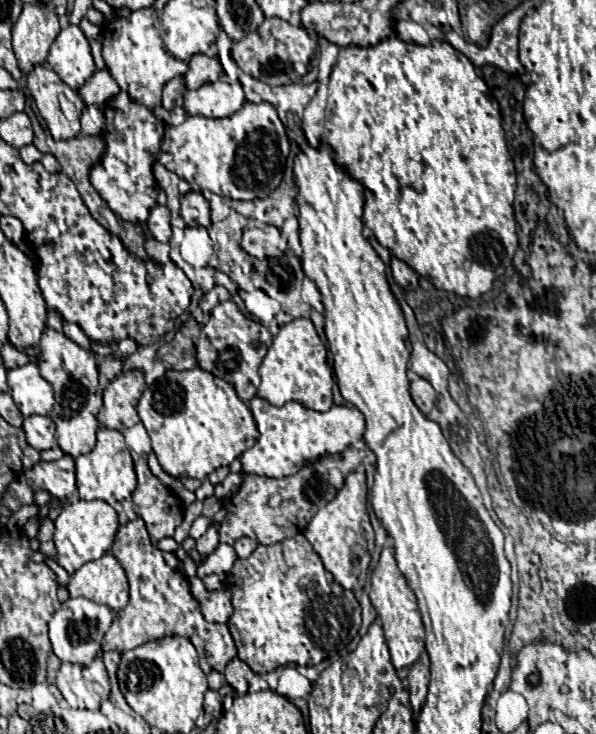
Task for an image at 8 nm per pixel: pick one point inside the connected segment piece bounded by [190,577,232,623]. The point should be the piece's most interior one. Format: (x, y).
(216, 606)

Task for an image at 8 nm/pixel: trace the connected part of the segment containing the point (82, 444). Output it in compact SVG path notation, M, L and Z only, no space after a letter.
M46 329L40 341L40 361L38 361L42 377L54 389L54 409L50 413L56 423L56 443L64 451L64 455L80 457L94 449L98 421L96 413L102 405L102 395L98 393L98 365L96 357L90 351L84 351L64 333L56 333L54 329Z

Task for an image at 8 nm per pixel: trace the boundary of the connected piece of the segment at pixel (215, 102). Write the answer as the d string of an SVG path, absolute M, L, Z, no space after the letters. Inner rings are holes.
M216 81L202 85L196 91L186 91L184 95L184 109L190 115L202 117L230 117L242 105L246 97L239 82L234 84Z

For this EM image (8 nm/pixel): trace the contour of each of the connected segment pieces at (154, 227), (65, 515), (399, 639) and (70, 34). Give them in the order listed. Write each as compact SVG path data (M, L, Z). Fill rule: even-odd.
M156 205L150 215L148 215L148 221L146 221L150 233L154 235L154 239L162 241L162 243L168 243L172 231L170 231L170 211L168 207L164 205Z
M74 501L56 519L54 543L58 549L56 563L68 573L74 573L84 563L100 559L110 551L118 533L118 513L106 501Z
M384 547L380 561L372 573L372 591L370 591L370 599L378 611L378 617L382 621L384 627L384 635L386 635L386 643L390 649L390 657L396 669L402 667L410 667L424 651L424 623L418 611L418 603L416 603L416 595L410 589L406 577L400 573L400 569L396 567L396 559L394 559L394 549L392 547Z
M70 25L68 29L60 31L56 41L52 43L48 65L74 91L78 91L82 83L86 83L94 75L96 67L90 53L90 45L80 27Z

